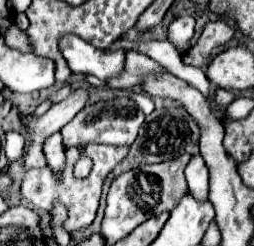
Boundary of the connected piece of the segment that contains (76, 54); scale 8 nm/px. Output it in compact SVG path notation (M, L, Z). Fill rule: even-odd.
M65 34L59 38L61 56L67 60L67 66L75 74L93 74L99 80L109 80L123 70L125 52L105 52L95 46L89 46L85 40Z

